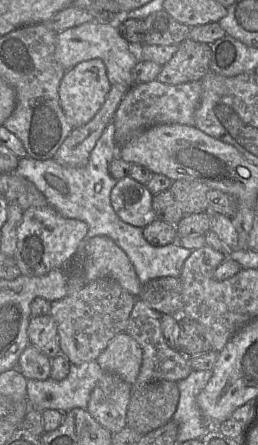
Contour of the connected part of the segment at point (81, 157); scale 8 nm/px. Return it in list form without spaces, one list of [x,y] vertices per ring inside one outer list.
[[[121,84],[111,85],[98,112],[85,125],[72,129],[54,154],[53,159],[62,166],[85,167],[90,152],[106,126],[113,120],[114,113],[127,90],[128,87]]]

